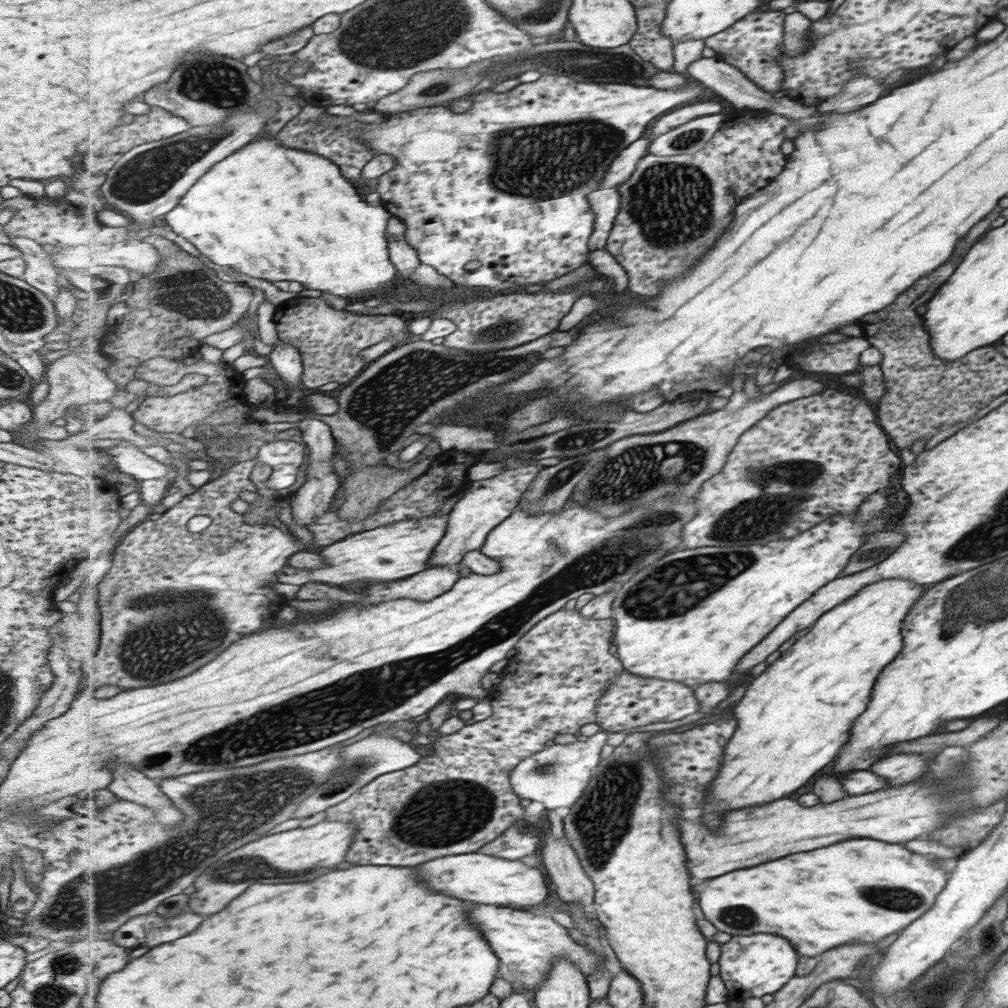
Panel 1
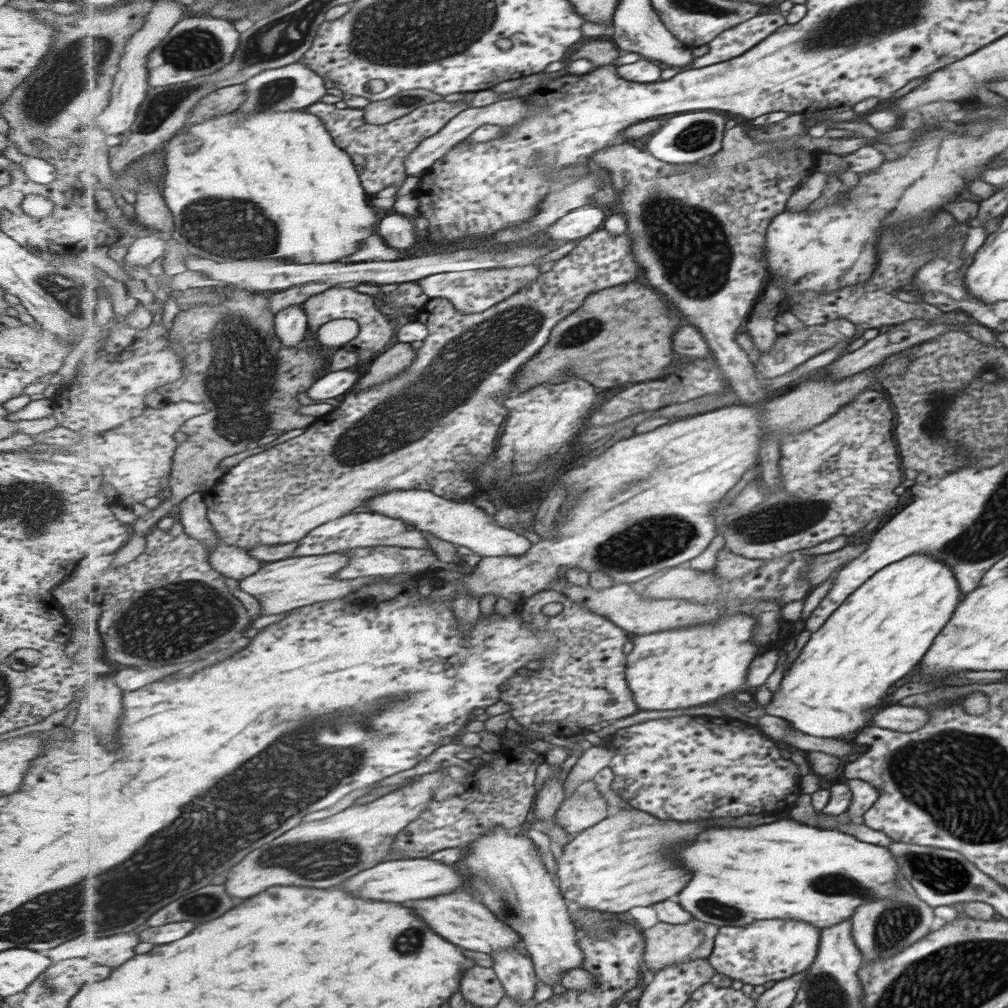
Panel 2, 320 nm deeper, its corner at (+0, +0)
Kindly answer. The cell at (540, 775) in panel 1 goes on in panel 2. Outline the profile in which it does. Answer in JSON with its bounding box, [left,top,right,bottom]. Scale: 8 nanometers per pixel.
[556,780,609,834]

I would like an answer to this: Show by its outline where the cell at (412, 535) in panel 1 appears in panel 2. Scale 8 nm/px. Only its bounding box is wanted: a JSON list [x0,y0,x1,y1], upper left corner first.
[239,552,373,616]

